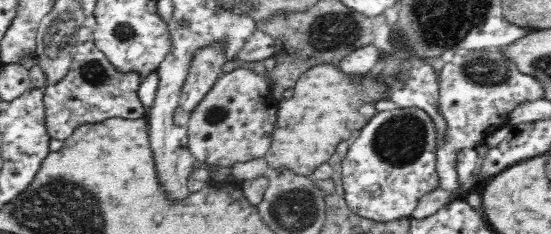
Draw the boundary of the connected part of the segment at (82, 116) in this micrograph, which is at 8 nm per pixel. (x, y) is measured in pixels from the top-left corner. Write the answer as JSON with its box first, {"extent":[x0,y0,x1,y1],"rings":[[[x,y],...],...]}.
{"extent":[43,39,146,141],"rings":[[[93,39],[78,42],[71,48],[71,63],[57,83],[43,87],[43,102],[51,139],[66,141],[83,125],[102,123],[109,118],[146,117],[146,109],[138,99],[141,80],[134,74],[123,76],[114,70],[105,54],[93,44]]]}

